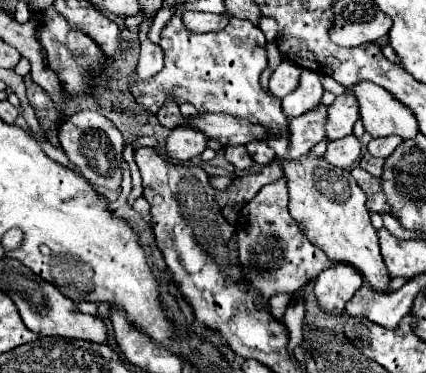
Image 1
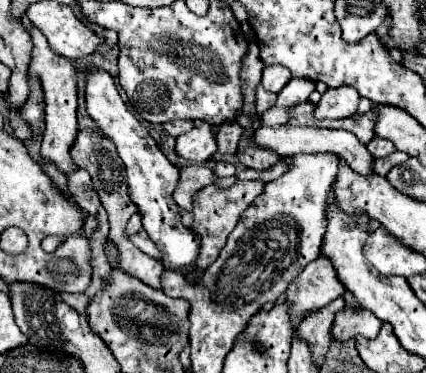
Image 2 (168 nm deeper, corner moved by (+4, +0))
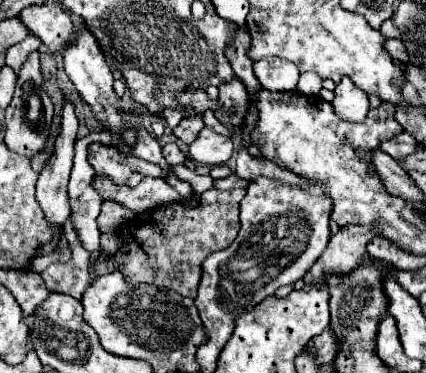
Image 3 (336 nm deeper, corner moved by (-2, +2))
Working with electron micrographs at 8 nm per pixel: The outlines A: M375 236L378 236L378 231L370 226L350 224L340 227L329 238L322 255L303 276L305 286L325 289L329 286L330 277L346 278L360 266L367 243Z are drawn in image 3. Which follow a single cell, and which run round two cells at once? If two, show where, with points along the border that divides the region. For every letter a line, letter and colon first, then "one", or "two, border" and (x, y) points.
A: one

